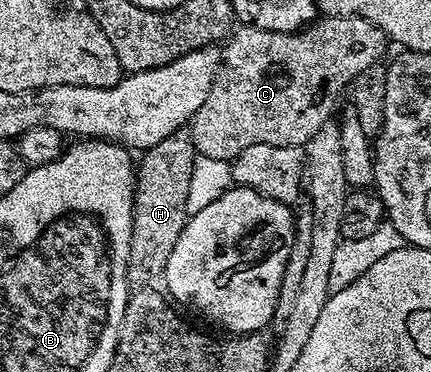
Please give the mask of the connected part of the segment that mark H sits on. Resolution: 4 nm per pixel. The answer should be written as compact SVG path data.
M180 131L146 149L142 156L135 170L132 232L128 246L128 284L133 290L148 287L164 275L171 250L189 217L187 189L196 149L192 137Z

